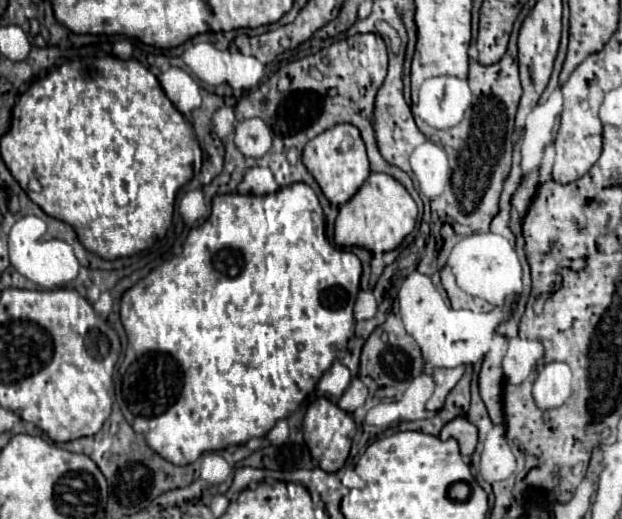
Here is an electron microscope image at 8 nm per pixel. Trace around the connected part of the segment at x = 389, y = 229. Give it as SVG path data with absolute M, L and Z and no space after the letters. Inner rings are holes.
M371 174L361 190L345 202L335 220L335 244L343 248L359 246L373 254L395 250L417 224L417 206L405 186L387 174Z

